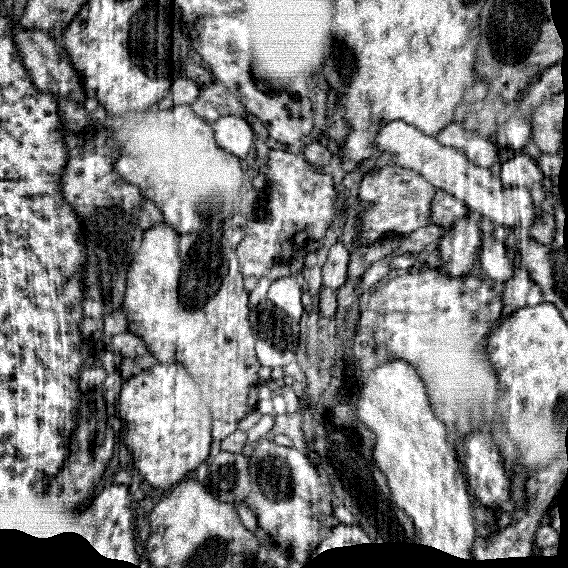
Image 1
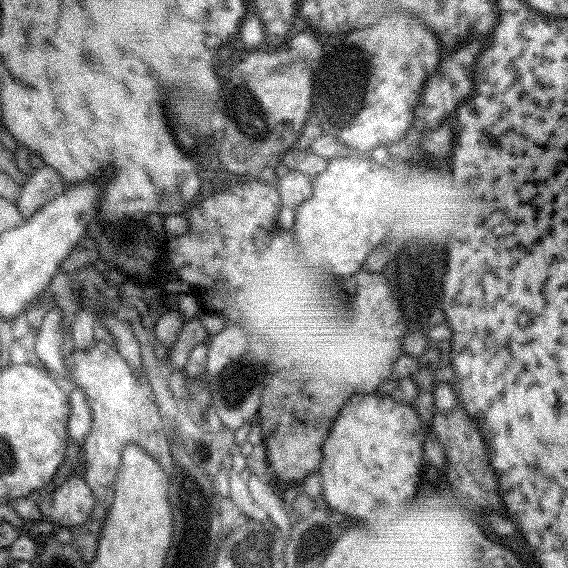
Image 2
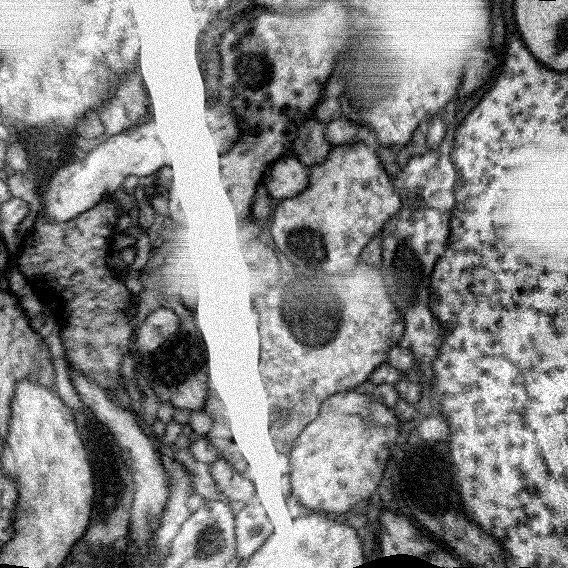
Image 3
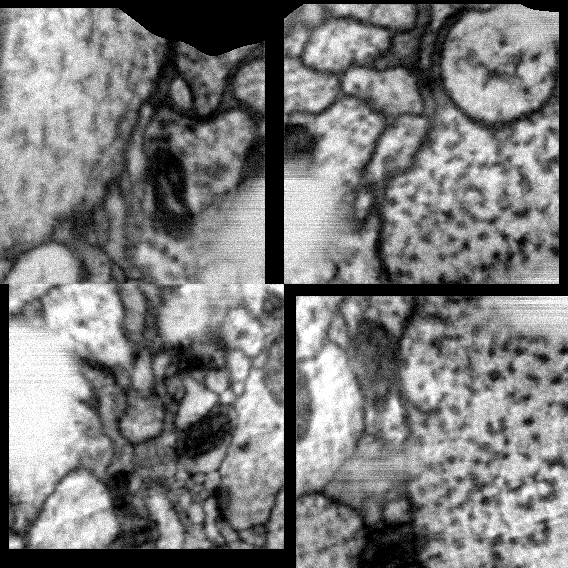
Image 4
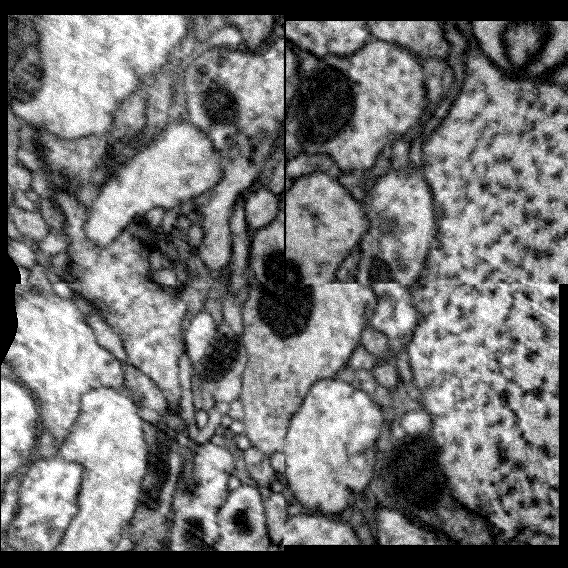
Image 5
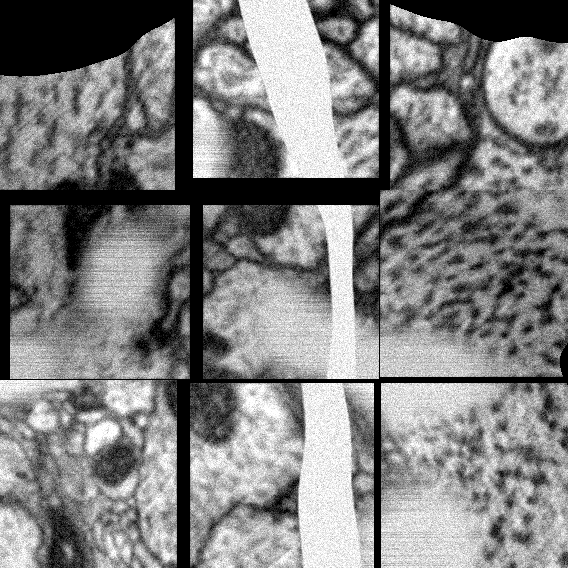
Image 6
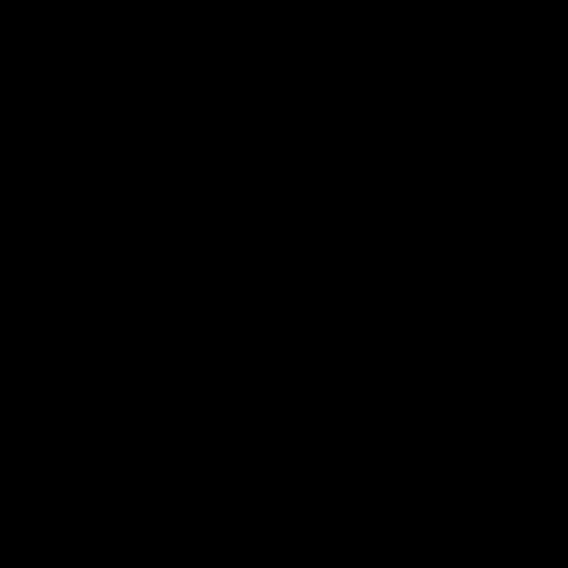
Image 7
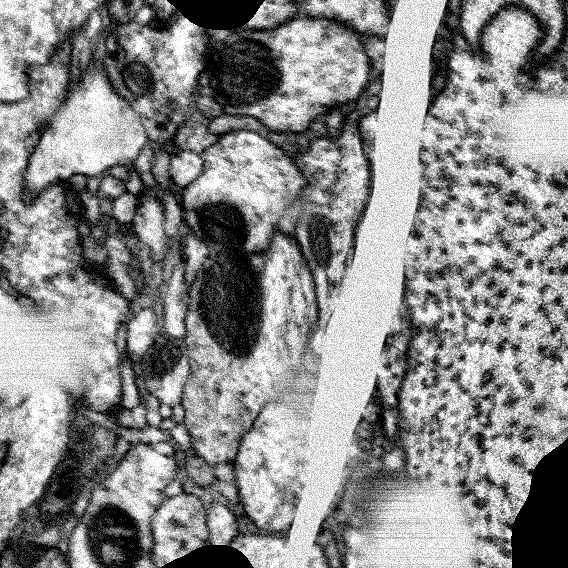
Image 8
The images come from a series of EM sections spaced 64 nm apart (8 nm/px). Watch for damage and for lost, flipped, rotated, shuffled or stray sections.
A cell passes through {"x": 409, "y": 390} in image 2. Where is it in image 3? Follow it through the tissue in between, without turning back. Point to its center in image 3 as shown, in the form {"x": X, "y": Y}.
{"x": 385, "y": 394}

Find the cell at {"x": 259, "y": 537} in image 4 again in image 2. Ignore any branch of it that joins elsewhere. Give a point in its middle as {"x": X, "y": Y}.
{"x": 312, "y": 484}

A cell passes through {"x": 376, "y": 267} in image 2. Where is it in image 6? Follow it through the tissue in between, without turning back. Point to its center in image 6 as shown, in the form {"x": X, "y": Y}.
{"x": 283, "y": 374}

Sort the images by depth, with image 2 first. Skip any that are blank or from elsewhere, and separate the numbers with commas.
2, 6, 1, 4, 3, 5, 8

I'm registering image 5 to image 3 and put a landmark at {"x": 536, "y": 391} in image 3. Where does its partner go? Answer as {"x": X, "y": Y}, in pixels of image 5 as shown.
{"x": 512, "y": 372}

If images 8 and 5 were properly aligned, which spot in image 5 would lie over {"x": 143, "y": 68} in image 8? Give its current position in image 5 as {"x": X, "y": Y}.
{"x": 231, "y": 92}

